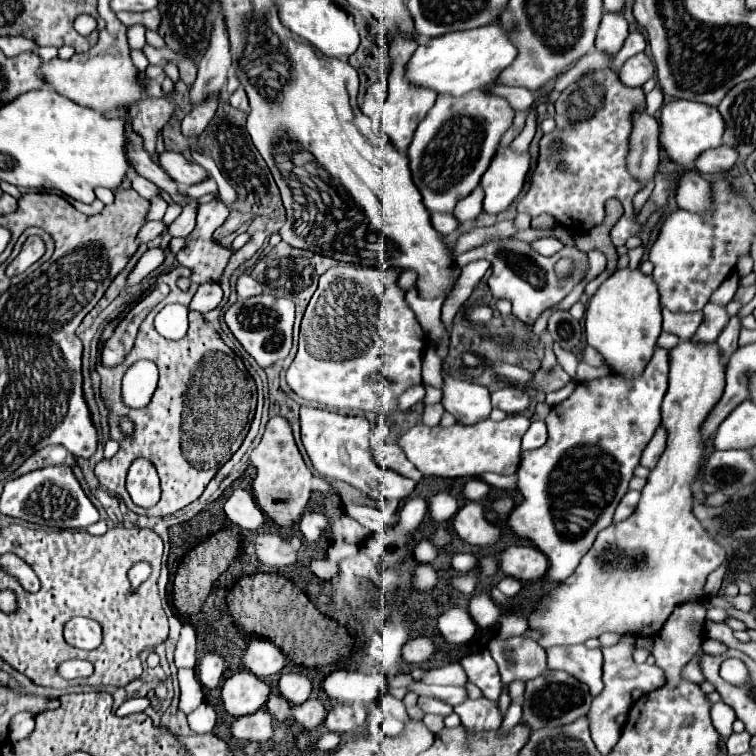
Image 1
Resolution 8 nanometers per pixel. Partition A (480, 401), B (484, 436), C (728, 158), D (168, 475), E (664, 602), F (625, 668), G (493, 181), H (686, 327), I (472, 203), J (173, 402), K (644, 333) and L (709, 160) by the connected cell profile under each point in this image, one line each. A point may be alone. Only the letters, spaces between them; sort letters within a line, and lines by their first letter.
A
B
C L
D J
E
F
G
H
I
K

